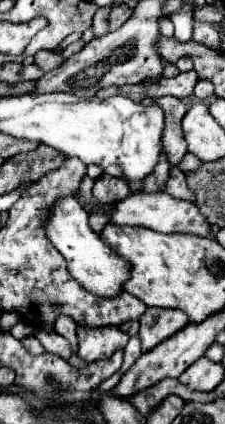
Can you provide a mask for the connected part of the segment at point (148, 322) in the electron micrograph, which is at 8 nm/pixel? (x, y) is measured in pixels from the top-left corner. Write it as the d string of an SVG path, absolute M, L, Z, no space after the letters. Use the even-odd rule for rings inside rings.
M148 308L140 318L140 340L142 350L154 348L164 338L170 338L174 332L178 332L182 326L188 324L188 314L178 308ZM146 330L146 332L142 332Z

